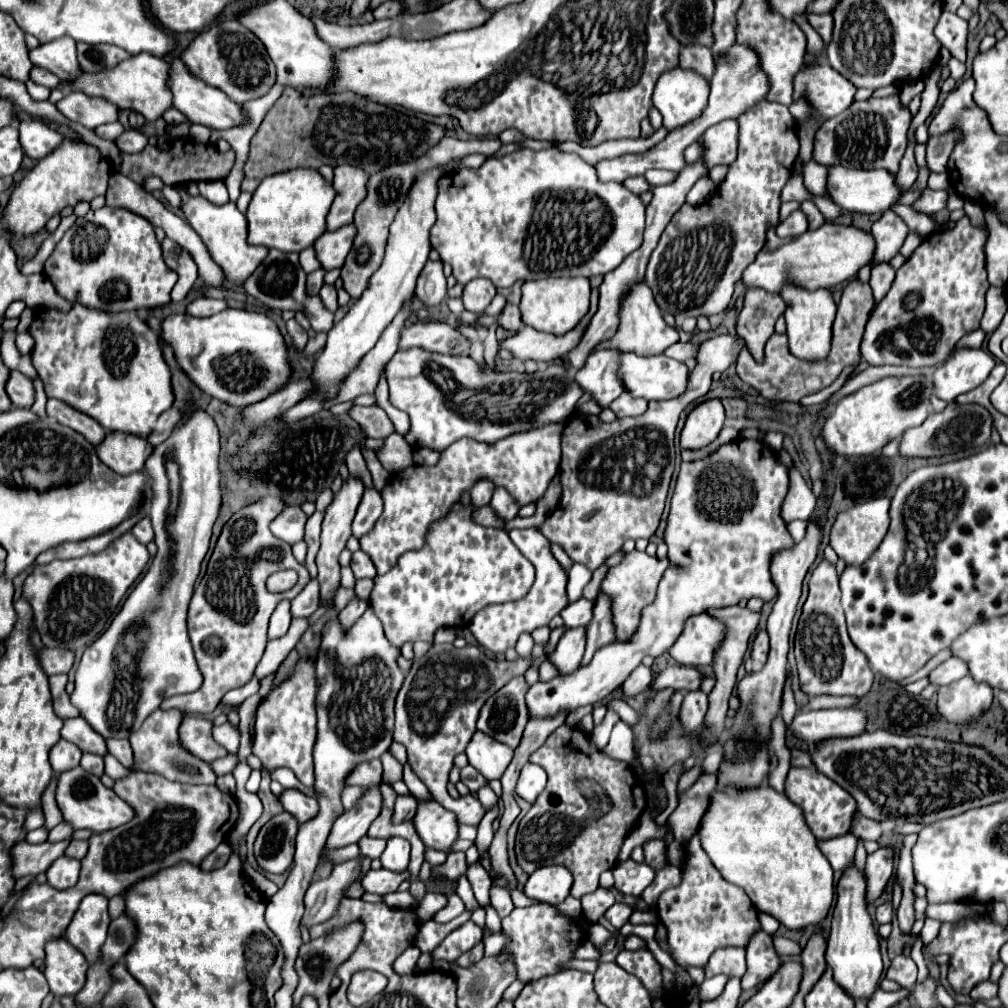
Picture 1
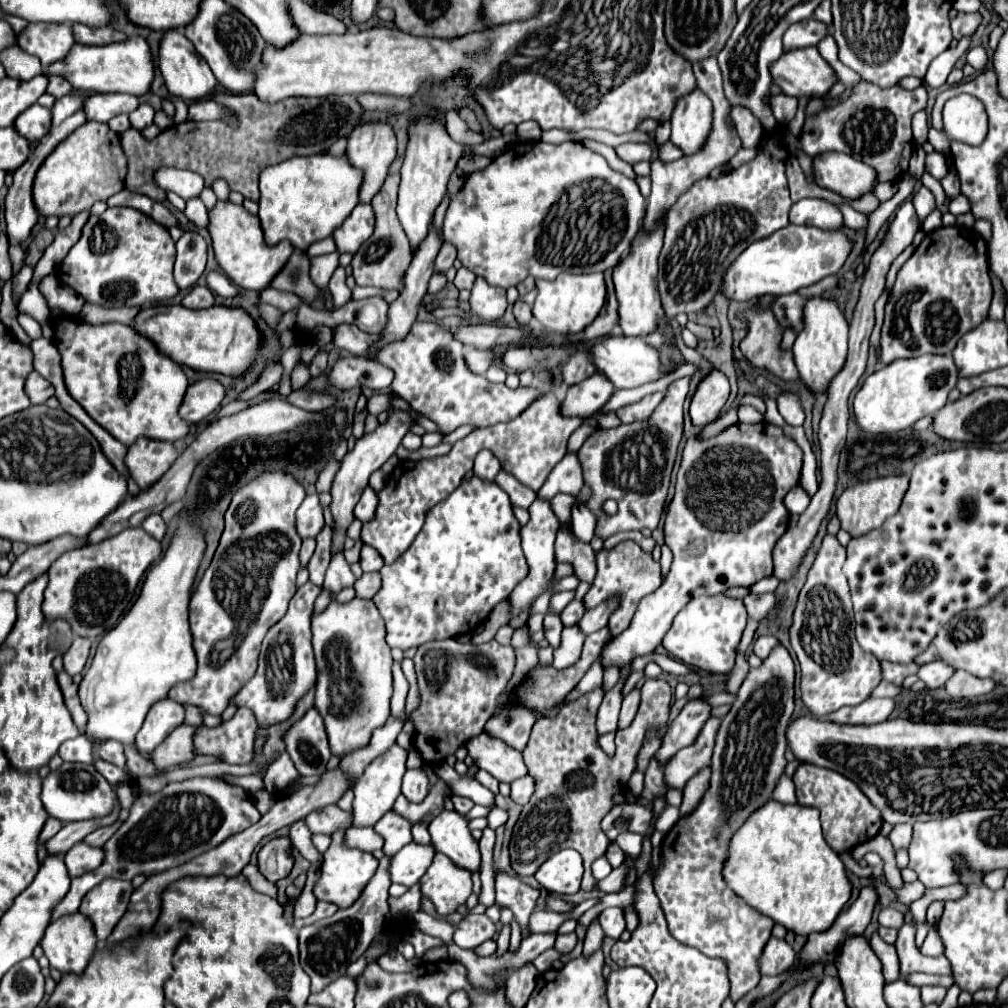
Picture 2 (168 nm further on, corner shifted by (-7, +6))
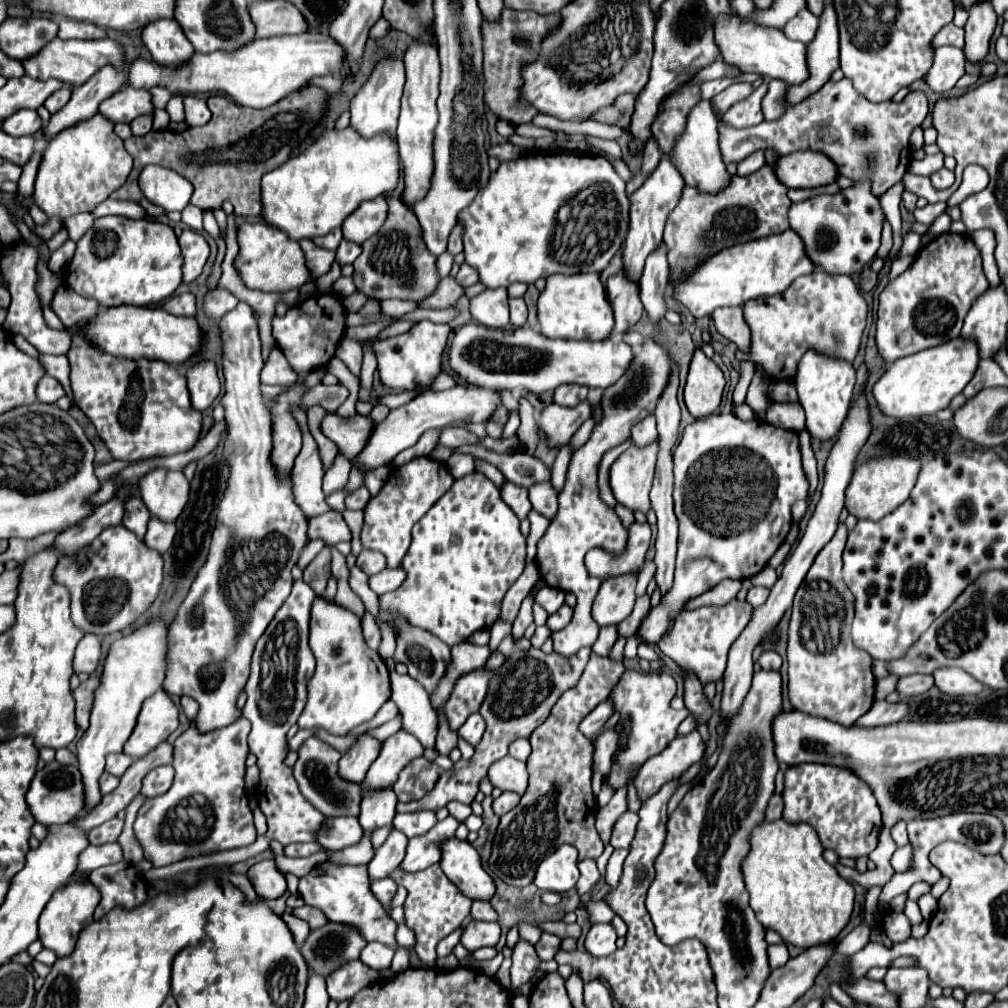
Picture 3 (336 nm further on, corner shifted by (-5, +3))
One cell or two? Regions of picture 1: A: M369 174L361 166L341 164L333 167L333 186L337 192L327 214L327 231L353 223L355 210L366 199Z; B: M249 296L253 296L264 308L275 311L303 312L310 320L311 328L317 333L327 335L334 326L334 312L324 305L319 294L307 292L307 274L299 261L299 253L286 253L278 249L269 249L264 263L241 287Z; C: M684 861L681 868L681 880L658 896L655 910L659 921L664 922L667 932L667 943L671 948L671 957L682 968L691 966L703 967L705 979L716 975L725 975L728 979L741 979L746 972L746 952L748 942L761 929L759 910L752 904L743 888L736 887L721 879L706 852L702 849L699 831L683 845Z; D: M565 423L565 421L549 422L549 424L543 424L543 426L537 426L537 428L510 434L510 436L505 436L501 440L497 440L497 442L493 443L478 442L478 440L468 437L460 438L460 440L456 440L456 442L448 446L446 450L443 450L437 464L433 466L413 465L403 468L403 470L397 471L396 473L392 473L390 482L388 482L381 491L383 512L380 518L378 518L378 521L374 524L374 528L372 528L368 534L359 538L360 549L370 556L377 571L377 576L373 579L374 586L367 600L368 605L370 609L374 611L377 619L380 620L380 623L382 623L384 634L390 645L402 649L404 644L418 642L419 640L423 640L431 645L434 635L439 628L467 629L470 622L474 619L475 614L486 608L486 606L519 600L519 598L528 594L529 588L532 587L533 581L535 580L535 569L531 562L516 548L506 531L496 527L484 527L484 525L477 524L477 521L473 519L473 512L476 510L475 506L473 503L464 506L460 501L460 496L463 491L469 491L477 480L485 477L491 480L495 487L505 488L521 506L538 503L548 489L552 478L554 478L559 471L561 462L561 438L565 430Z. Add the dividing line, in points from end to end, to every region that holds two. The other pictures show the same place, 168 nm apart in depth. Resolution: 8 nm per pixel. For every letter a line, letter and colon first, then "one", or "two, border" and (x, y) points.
A: one
B: one
C: two, border (744, 949), (739, 946), (720, 947), (709, 956), (704, 966)
D: two, border (459, 501), (428, 526), (424, 541), (417, 549), (406, 551), (384, 574), (377, 575)

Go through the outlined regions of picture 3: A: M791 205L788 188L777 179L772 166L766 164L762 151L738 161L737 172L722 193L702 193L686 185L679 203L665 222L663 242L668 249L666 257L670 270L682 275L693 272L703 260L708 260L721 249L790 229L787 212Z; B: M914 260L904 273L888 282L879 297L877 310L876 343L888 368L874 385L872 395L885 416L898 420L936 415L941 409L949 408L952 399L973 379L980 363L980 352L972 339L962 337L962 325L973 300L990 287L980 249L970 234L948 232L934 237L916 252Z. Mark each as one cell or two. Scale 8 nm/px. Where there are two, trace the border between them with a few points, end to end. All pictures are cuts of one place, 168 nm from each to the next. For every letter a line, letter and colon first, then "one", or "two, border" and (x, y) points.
A: two, border (765, 164), (748, 175), (740, 176), (735, 174)
B: two, border (961, 336), (906, 354), (888, 364)

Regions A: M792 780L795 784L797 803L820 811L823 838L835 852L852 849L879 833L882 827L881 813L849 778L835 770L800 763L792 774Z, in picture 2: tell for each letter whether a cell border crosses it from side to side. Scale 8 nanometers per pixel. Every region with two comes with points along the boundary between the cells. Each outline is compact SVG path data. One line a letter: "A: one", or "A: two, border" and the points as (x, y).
A: one

